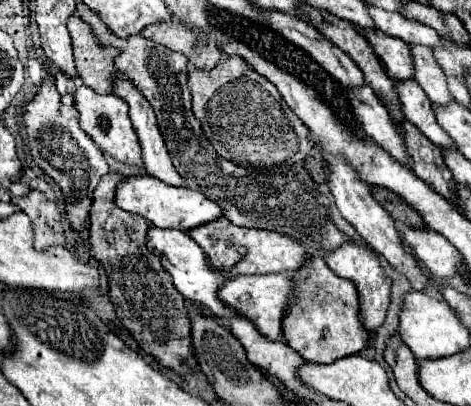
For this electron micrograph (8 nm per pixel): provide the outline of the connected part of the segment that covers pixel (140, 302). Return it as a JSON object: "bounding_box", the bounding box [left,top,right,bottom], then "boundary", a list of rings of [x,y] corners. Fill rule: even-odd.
{"bounding_box":[91,172,195,374],"boundary":[[[111,172],[105,174],[95,188],[91,206],[91,256],[95,256],[109,276],[109,298],[123,320],[125,328],[133,334],[137,344],[159,360],[165,368],[179,374],[189,372],[195,364],[187,364],[191,358],[191,324],[185,308],[185,298],[171,282],[171,276],[161,264],[161,258],[147,250],[147,230],[151,224],[143,216],[121,210],[115,204],[115,190],[119,182],[129,176]]]}

